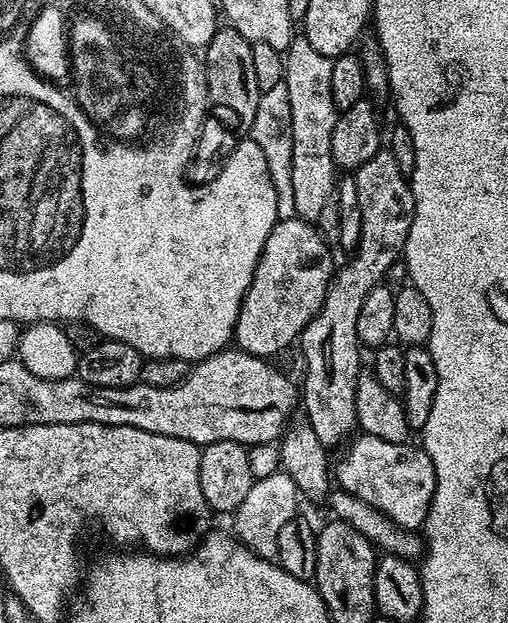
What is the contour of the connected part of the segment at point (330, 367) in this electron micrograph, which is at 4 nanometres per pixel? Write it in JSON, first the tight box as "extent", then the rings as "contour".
{"extent":[298,151,416,447],"contour":[[[381,151],[374,154],[370,159],[366,159],[366,163],[362,163],[362,167],[354,170],[354,176],[356,190],[358,191],[358,207],[362,207],[360,238],[356,248],[351,250],[349,257],[352,258],[341,269],[339,266],[335,270],[333,279],[326,291],[326,299],[322,303],[318,315],[314,315],[314,319],[310,319],[310,323],[300,332],[298,338],[300,353],[304,356],[302,413],[304,409],[303,416],[310,423],[310,427],[314,427],[314,435],[318,435],[318,439],[325,447],[333,447],[332,445],[338,444],[339,441],[345,440],[344,442],[347,442],[349,440],[348,433],[353,432],[352,434],[355,434],[357,432],[354,391],[358,387],[358,375],[362,371],[362,365],[360,365],[362,338],[356,334],[360,308],[366,299],[366,295],[370,295],[374,286],[381,284],[383,277],[380,276],[395,261],[397,264],[401,260],[406,235],[410,231],[410,223],[414,219],[414,207],[416,206],[409,178],[398,167],[398,159],[394,159],[392,153]]]}

